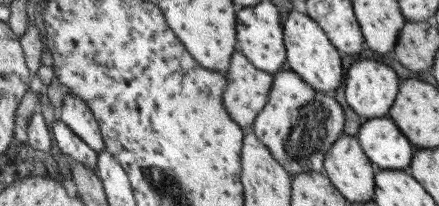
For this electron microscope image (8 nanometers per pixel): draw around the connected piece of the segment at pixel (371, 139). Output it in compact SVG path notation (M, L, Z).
M392 118L363 120L356 137L376 169L407 171L411 165L415 147Z

